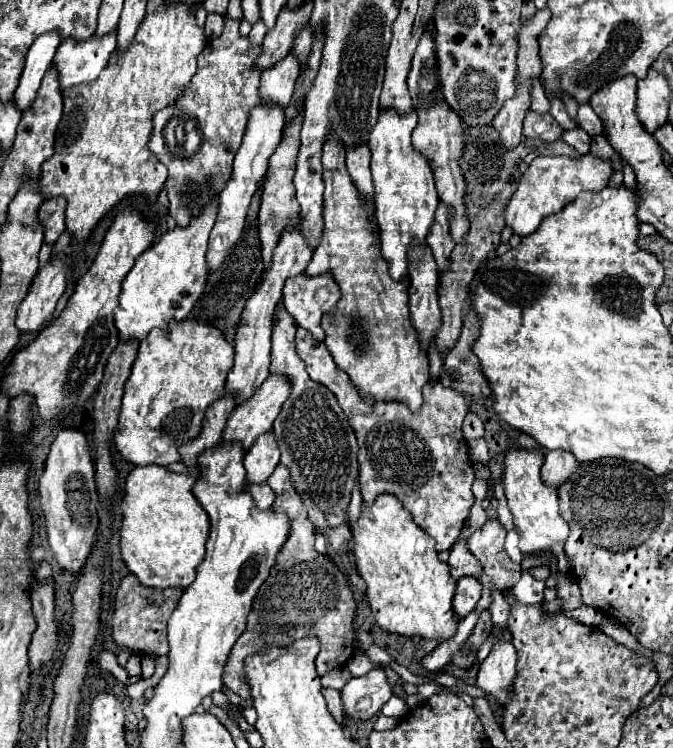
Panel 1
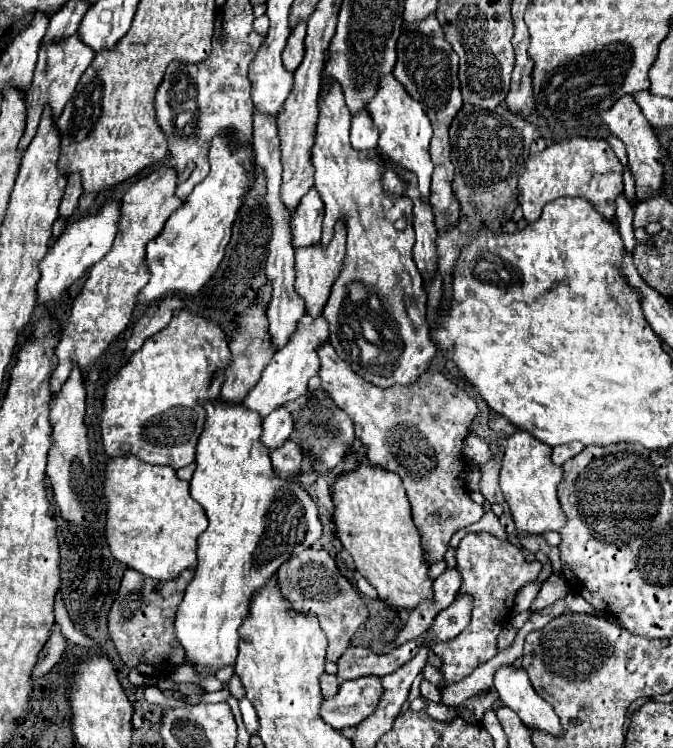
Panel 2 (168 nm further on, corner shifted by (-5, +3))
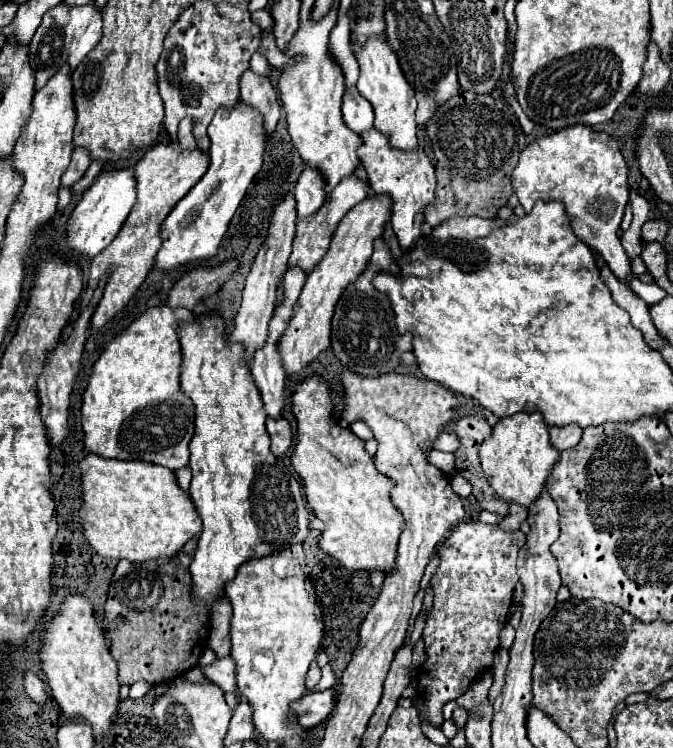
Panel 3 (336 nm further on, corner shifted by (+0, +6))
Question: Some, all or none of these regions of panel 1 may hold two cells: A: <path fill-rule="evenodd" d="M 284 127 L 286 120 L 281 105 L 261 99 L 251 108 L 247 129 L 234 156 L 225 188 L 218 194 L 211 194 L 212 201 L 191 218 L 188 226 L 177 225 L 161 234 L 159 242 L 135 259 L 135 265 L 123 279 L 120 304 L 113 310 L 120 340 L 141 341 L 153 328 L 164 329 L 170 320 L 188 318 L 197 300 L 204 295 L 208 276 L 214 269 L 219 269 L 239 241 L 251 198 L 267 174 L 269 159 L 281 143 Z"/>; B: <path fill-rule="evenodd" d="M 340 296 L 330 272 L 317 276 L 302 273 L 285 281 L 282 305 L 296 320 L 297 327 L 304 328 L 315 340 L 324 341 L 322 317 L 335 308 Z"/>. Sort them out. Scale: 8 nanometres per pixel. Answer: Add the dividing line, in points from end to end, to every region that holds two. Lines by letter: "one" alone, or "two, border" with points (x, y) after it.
A: two, border (217, 194), (217, 215), (214, 226), (208, 235), (205, 254), (209, 273)
B: one

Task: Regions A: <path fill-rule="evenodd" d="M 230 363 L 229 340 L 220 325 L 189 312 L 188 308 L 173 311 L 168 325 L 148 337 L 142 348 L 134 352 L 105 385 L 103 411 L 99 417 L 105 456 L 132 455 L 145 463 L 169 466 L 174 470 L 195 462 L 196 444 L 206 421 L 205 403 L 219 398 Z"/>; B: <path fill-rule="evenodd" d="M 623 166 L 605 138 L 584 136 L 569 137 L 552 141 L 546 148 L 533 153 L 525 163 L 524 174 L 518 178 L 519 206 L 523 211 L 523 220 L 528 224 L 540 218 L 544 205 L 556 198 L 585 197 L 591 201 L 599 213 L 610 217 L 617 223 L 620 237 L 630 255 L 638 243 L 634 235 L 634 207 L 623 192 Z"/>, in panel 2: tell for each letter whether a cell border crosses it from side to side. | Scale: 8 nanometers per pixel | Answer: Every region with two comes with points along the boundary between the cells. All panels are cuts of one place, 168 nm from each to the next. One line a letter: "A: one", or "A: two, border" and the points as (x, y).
A: one
B: two, border (623, 192), (614, 199), (616, 222)

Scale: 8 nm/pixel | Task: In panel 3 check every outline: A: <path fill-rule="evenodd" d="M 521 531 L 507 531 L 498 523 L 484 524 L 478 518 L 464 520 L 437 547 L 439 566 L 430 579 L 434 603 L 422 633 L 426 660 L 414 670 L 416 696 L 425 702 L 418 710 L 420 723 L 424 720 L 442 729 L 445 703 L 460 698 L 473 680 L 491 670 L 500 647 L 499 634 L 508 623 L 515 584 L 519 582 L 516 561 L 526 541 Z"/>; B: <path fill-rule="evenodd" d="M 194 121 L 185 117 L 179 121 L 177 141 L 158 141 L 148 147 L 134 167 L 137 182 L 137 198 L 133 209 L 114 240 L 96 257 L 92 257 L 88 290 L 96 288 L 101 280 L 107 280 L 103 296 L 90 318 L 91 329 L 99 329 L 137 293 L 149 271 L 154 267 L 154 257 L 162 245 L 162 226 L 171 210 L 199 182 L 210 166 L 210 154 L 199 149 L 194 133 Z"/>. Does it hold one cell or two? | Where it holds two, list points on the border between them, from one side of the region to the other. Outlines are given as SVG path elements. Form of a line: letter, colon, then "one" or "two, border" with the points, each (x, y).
A: one
B: one

